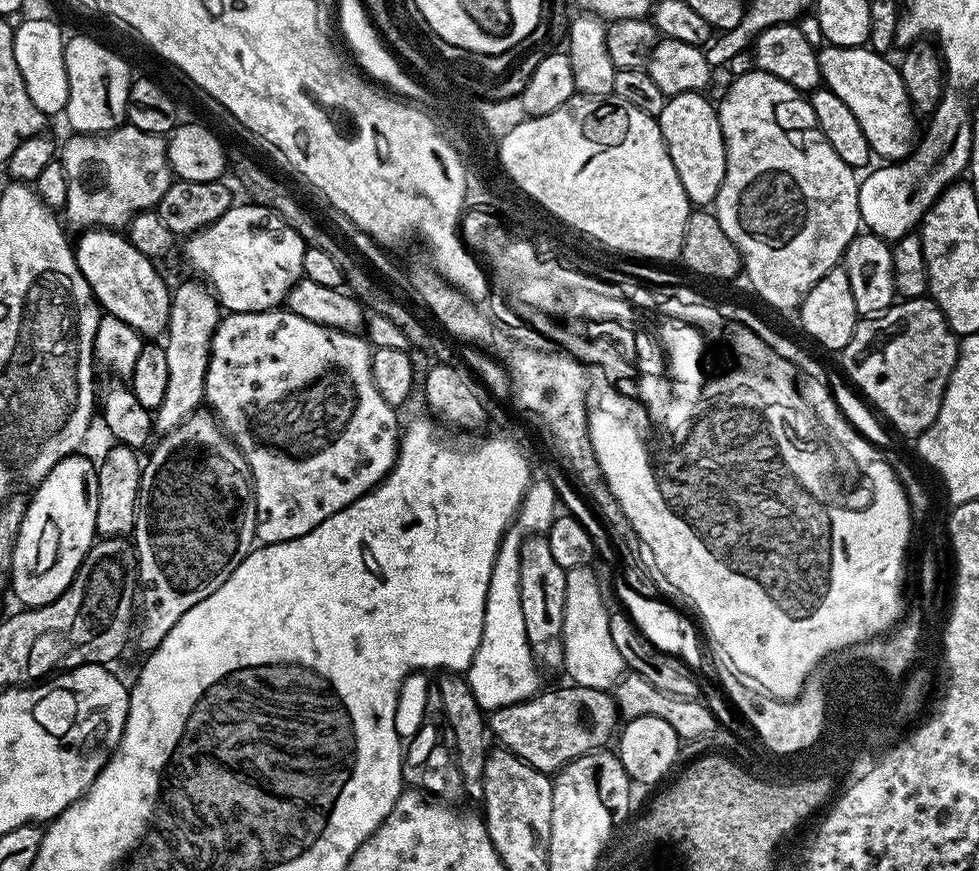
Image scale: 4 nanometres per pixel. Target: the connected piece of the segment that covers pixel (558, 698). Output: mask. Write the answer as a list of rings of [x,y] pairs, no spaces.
[[[567,687],[556,688],[553,692],[544,690],[535,696],[531,696],[529,700],[523,700],[521,704],[495,709],[486,720],[486,728],[491,739],[499,747],[510,750],[530,766],[534,766],[540,772],[549,774],[559,772],[574,758],[584,756],[587,752],[603,749],[607,745],[604,743],[611,736],[613,739],[618,728],[618,723],[616,724],[618,713],[613,693],[611,691],[594,690],[593,688]]]

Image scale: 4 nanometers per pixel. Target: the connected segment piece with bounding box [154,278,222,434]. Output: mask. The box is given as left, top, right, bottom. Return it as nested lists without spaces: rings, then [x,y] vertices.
[[[191,279],[177,288],[173,287],[170,292],[172,301],[168,327],[162,340],[166,350],[166,394],[162,394],[162,406],[154,410],[154,428],[160,434],[174,430],[205,403],[204,387],[210,362],[210,346],[214,330],[222,319],[220,302],[211,287],[199,279]]]

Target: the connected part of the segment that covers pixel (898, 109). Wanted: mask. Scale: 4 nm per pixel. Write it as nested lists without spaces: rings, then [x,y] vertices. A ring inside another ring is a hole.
[[[828,44],[818,51],[823,87],[838,94],[838,98],[854,110],[854,118],[858,118],[858,126],[862,126],[862,134],[866,134],[866,142],[870,142],[877,157],[889,156],[889,161],[899,162],[913,150],[918,136],[917,117],[906,94],[899,67],[888,59],[887,55],[875,52],[871,46],[847,48]]]

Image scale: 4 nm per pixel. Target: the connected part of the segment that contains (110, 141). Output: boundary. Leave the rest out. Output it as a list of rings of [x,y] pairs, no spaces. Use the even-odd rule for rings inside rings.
[[[125,122],[113,132],[72,134],[69,137],[58,152],[60,165],[66,170],[66,202],[62,216],[69,225],[72,223],[74,227],[80,228],[79,230],[127,229],[137,214],[155,209],[162,194],[170,190],[174,177],[168,161],[168,141],[163,135],[143,133],[142,130]]]

